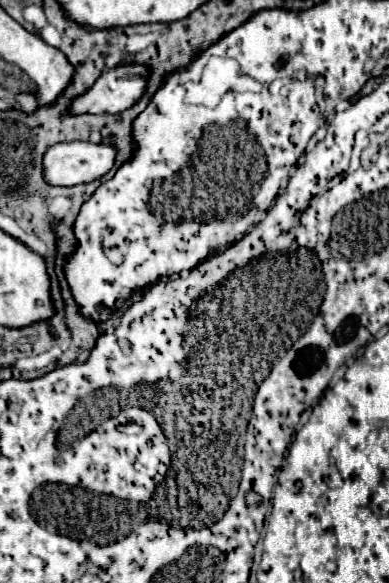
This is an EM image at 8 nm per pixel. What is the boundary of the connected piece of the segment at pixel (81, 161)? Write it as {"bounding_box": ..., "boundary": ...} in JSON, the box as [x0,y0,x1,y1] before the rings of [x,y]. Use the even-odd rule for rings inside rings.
{"bounding_box":[45,140,117,186],"boundary":[[[77,140],[69,144],[55,144],[45,154],[45,180],[51,186],[75,186],[83,182],[93,182],[105,176],[115,164],[117,148],[109,142],[91,142],[91,140]]]}

